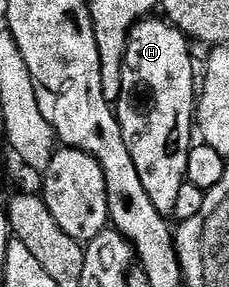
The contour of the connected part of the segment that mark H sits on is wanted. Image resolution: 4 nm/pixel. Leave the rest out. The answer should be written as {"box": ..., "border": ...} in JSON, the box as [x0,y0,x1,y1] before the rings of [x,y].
{"box":[115,19,195,219],"border":[[[146,19],[139,22],[137,26],[129,33],[127,39],[127,51],[123,59],[123,87],[119,91],[119,99],[115,102],[115,112],[117,122],[121,124],[123,131],[123,143],[127,143],[127,151],[131,151],[131,160],[135,162],[135,167],[139,170],[139,180],[143,182],[143,191],[147,191],[151,203],[155,206],[155,211],[159,211],[166,219],[173,217],[175,211],[175,202],[179,195],[179,187],[186,185],[185,176],[187,175],[187,159],[189,150],[195,144],[195,89],[193,93],[193,57],[189,54],[190,38],[186,37],[180,29],[169,24],[168,20],[153,21]]]}

